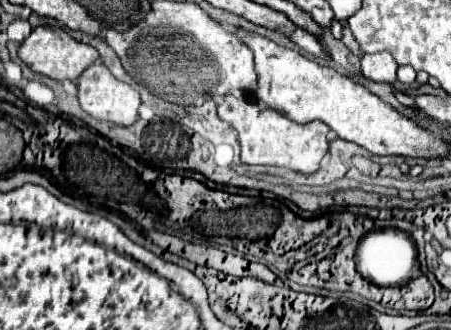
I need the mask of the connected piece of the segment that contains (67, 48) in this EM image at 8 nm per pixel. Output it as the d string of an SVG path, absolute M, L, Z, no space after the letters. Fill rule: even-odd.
M53 25L35 27L31 31L31 35L19 47L19 59L23 63L27 63L35 73L47 75L55 81L61 81L61 79L71 79L73 81L73 79L77 79L91 63L97 61L97 57L99 57L99 53L97 53L95 47L73 39L61 27L53 27Z

